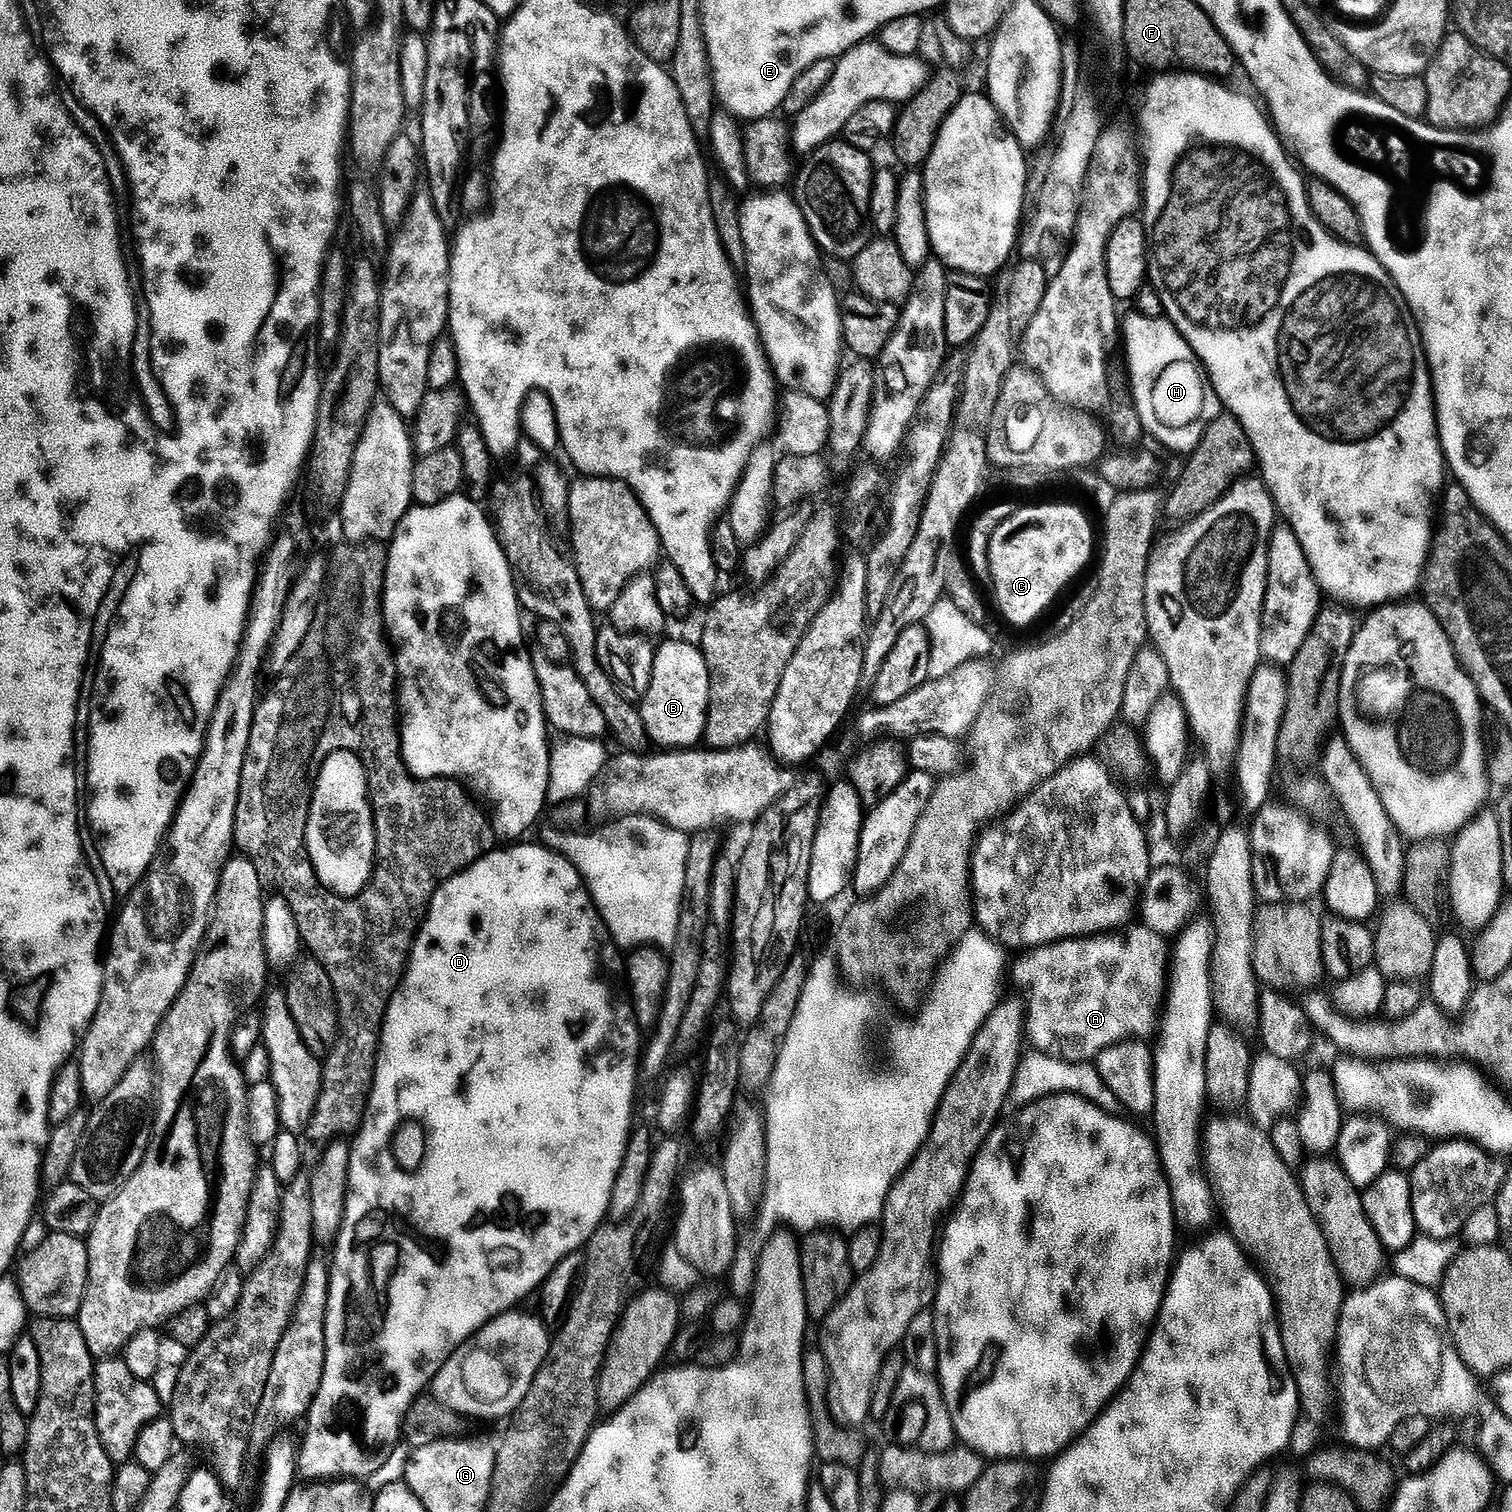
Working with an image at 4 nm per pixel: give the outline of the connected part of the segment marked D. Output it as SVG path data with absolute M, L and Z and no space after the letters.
M516 842L516 843L513 843L513 844L512 844L512 845L511 845L511 846L504 846L504 849L502 849L502 848L503 848L503 847L501 847L501 848L500 848L500 849L499 849L499 850L493 850L493 851L491 851L491 852L489 852L489 853L488 853L488 855L486 855L486 856L483 856L483 858L482 858L482 859L481 859L481 860L475 860L475 861L474 861L474 862L473 862L473 864L471 864L471 866L470 866L470 867L468 867L468 869L467 869L467 870L466 870L466 871L464 871L464 872L457 872L457 873L456 873L456 875L454 875L454 876L452 876L452 877L450 877L450 879L448 879L448 880L445 880L445 881L443 881L443 883L441 883L441 885L440 885L440 887L439 887L439 888L437 888L437 890L436 890L436 893L434 893L434 895L432 895L432 900L431 900L431 901L430 901L430 903L429 903L429 904L428 904L428 910L427 910L427 912L425 912L425 913L424 913L424 918L423 918L423 921L422 921L422 923L421 923L421 926L420 926L420 929L421 929L421 930L423 930L423 932L424 932L424 937L423 937L423 938L422 938L422 942L421 942L421 943L420 943L420 944L419 944L419 946L418 946L418 947L416 947L416 960L412 960L412 961L410 961L410 962L409 962L409 973L408 973L408 974L406 974L406 975L405 975L405 976L404 976L404 981L403 981L403 982L402 982L402 983L401 983L401 989L400 989L400 991L399 991L399 995L397 995L397 996L396 996L396 1001L394 1001L394 1003L392 1003L392 1014L391 1014L391 1015L387 1015L387 1016L386 1016L386 1018L385 1018L385 1019L384 1019L384 1029L383 1029L383 1030L382 1030L382 1034L381 1034L381 1035L380 1035L380 1054L379 1054L379 1056L377 1056L377 1057L376 1057L376 1077L375 1077L375 1078L374 1078L374 1082L373 1082L373 1083L372 1083L372 1093L371 1093L371 1094L369 1094L369 1096L368 1096L368 1112L367 1112L367 1114L366 1114L366 1115L364 1115L364 1123L363 1123L363 1124L361 1124L361 1126L360 1126L360 1131L359 1131L359 1132L357 1132L357 1133L355 1133L355 1136L354 1136L354 1139L353 1139L353 1140L352 1140L352 1141L351 1141L351 1152L350 1152L350 1154L349 1154L349 1180L348 1180L348 1196L347 1196L347 1197L346 1197L346 1198L345 1198L345 1212L344 1212L344 1221L342 1221L342 1223L341 1223L341 1226L340 1226L340 1232L339 1232L339 1233L338 1233L338 1234L337 1234L337 1238L336 1238L336 1243L335 1243L335 1245L334 1245L334 1251L333 1251L333 1252L332 1252L332 1253L334 1253L334 1252L336 1252L336 1253L334 1253L334 1254L333 1254L333 1255L332 1255L332 1253L331 1253L331 1256L330 1256L330 1265L331 1265L331 1280L330 1280L330 1282L329 1282L329 1306L328 1306L328 1313L327 1313L327 1314L326 1314L326 1318L325 1318L325 1372L324 1372L324 1373L323 1373L323 1374L322 1374L322 1382L321 1382L321 1388L320 1388L320 1389L319 1389L319 1390L318 1390L318 1392L317 1392L317 1396L316 1396L316 1397L314 1397L314 1399L313 1399L313 1402L312 1402L312 1407L311 1407L311 1408L310 1408L310 1409L309 1409L309 1411L308 1411L308 1412L307 1412L307 1415L306 1415L306 1422L308 1422L308 1433L306 1433L306 1434L305 1434L305 1436L304 1436L304 1445L303 1445L303 1444L302 1444L302 1443L301 1443L301 1444L300 1444L300 1445L299 1445L299 1448L298 1448L298 1472L299 1472L299 1475L300 1475L300 1476L301 1476L301 1477L303 1477L303 1479L304 1479L304 1480L305 1480L305 1481L308 1481L308 1482L336 1482L336 1481L338 1481L338 1480L340 1480L340 1479L341 1479L341 1478L343 1478L343 1479L345 1479L345 1480L355 1480L355 1481L357 1481L357 1482L367 1482L367 1480L368 1480L368 1479L369 1479L369 1478L370 1478L370 1476L371 1476L371 1475L372 1475L372 1474L375 1474L375 1473L377 1473L377 1471L378 1471L378 1470L379 1470L379 1469L381 1469L381 1467L382 1467L382 1466L383 1466L383 1465L385 1465L385 1463L386 1463L386 1460L387 1460L387 1459L388 1459L388 1458L390 1458L390 1454L392 1454L392 1453L393 1453L393 1451L394 1451L394 1448L395 1448L395 1446L396 1446L396 1444L398 1444L398 1443L401 1443L401 1440L402 1440L402 1429L403 1429L403 1427L404 1427L404 1418L405 1418L405 1416L406 1416L406 1414L407 1414L407 1412L408 1412L408 1411L409 1411L409 1410L411 1410L411 1406L412 1406L412 1404L413 1404L413 1403L414 1403L414 1402L415 1402L415 1400L416 1400L416 1399L418 1399L418 1398L419 1398L419 1397L420 1397L420 1396L421 1396L421 1395L422 1395L422 1393L423 1393L423 1392L424 1392L424 1391L425 1391L425 1389L427 1389L427 1388L428 1388L428 1387L429 1387L429 1385L431 1385L431 1383L432 1383L432 1379L434 1379L434 1377L435 1377L435 1376L436 1376L436 1375L437 1375L437 1374L438 1374L438 1370L442 1370L442 1366L443 1366L443 1365L444 1365L444 1364L445 1364L445 1362L446 1362L446 1361L447 1361L447 1360L449 1360L449 1358L451 1358L451 1357L452 1357L452 1355L453 1355L453 1354L455 1354L455 1352L458 1352L458 1351L460 1351L460 1348L461 1348L461 1346L462 1346L462 1345L463 1345L463 1344L464 1344L464 1343L465 1343L465 1342L466 1342L466 1341L467 1341L467 1340L468 1340L468 1339L470 1339L470 1338L471 1338L471 1337L472 1337L472 1336L473 1336L473 1335L475 1335L475 1333L476 1333L476 1332L477 1332L477 1331L479 1331L479 1329L480 1329L480 1328L481 1328L481 1327L483 1327L483 1326L484 1326L484 1325L486 1325L486 1324L488 1324L488 1323L490 1323L490 1321L491 1321L491 1320L492 1320L492 1319L494 1319L494 1318L495 1318L495 1317L496 1317L496 1316L500 1316L500 1315L502 1315L502 1314L503 1314L503 1313L504 1313L504 1312L509 1312L509 1311L511 1311L511 1310L512 1310L512 1309L515 1309L515 1308L516 1308L516 1307L517 1307L517 1305L519 1305L519 1304L520 1304L520 1303L521 1303L521 1302L519 1302L519 1300L524 1300L524 1299L526 1299L526 1298L527 1298L527 1296L528 1296L528 1295L530 1295L530 1294L531 1294L531 1292L532 1292L532 1291L534 1291L534 1293L535 1293L535 1292L536 1292L536 1291L537 1291L537 1289L539 1289L539 1288L540 1288L540 1287L541 1287L541 1285L543 1285L543 1283L544 1283L544 1281L545 1281L545 1280L546 1280L546 1279L548 1279L548 1276L549 1276L549 1275L550 1275L550 1274L551 1274L551 1272L552 1272L552 1271L553 1271L553 1270L554 1270L554 1269L555 1269L555 1267L556 1267L556 1266L558 1266L558 1264L559 1264L559 1263L560 1263L560 1262L562 1262L562 1260L563 1260L563 1259L564 1259L564 1258L566 1258L566 1257L567 1257L567 1256L568 1256L568 1255L572 1255L572 1254L574 1254L574 1253L575 1253L575 1252L578 1252L578 1251L581 1251L581 1249L583 1249L583 1248L584 1248L584 1247L585 1247L585 1245L587 1245L587 1243L588 1243L588 1241L589 1241L589 1240L591 1240L591 1239L592 1239L592 1236L593 1236L593 1235L594 1235L594 1234L595 1234L595 1232L596 1232L596 1230L597 1230L597 1228L599 1228L599 1227L600 1227L600 1225L601 1225L601 1224L603 1224L603 1223L605 1223L605 1220L606 1220L606 1217L607 1217L607 1216L608 1216L608 1207L609 1207L609 1206L610 1206L610 1198L611 1198L611 1197L612 1197L612 1191L613 1191L613 1190L614 1190L614 1182L615 1182L615 1181L616 1181L616 1179L617 1179L617 1178L618 1178L618 1170L619 1170L619 1169L620 1169L620 1167L621 1167L621 1166L622 1166L622 1162L623 1162L623 1161L624 1161L624 1155L625 1155L625 1154L626 1154L626 1150L627 1150L627 1149L628 1149L628 1142L629 1142L629 1139L630 1139L630 1137L631 1137L631 1136L632 1136L632 1134L633 1134L633 1132L634 1132L634 1123L633 1123L633 1124L632 1124L632 1107L634 1107L634 1106L635 1106L635 1104L636 1104L636 1100L637 1100L637 1101L638 1101L638 1073L639 1073L639 1070L640 1070L640 1062L641 1062L641 1059L642 1059L642 1036L641 1036L641 1040L640 1040L640 1035L642 1035L642 1029L641 1029L641 1027L640 1027L640 1025L639 1025L639 1024L637 1024L637 1022L636 1022L636 1013L635 1013L635 1011L634 1011L634 1009L633 1009L633 1007L632 1007L632 1005L631 1005L631 1003L630 1003L630 1000L629 1000L629 997L628 997L628 996L627 996L627 995L626 995L626 984L625 984L625 981L624 981L624 980L623 980L623 979L622 979L622 973L623 973L623 972L624 972L624 971L625 971L625 968L626 968L626 964L625 964L625 961L624 961L624 960L623 960L623 959L622 959L622 952L621 952L621 949L619 949L619 948L617 948L617 946L616 946L616 943L615 943L615 942L613 942L613 941L612 941L612 935L611 935L611 934L610 934L610 933L609 933L609 932L608 932L608 928L607 928L607 926L605 926L605 925L604 925L604 919L603 919L603 918L602 918L602 917L601 917L601 916L600 916L600 912L599 912L599 910L597 910L597 908L596 908L596 904L595 904L595 903L594 903L594 901L593 901L593 900L592 900L592 896L591 896L591 895L590 895L590 894L589 894L589 893L588 893L588 886L587 886L587 884L585 884L585 883L584 883L584 878L583 878L583 876L581 876L581 874L580 874L580 872L579 872L579 870L577 870L577 869L576 869L576 867L574 867L574 866L573 866L573 865L572 865L572 864L571 864L571 862L570 862L570 861L568 861L568 859L566 859L566 857L564 857L564 856L561 856L561 855L560 855L560 853L559 853L559 851L556 851L556 850L553 850L553 849L552 849L552 852L551 852L551 850L550 850L550 849L548 849L548 848L543 848L543 846L542 846L542 845L540 845L540 844L524 844L524 843L528 843L528 842Z

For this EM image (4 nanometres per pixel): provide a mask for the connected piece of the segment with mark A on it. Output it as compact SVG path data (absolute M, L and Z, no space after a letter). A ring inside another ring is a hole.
M1137 926L1129 927L1125 936L1116 936L1120 934L1101 934L1098 936L1089 936L1079 940L1060 940L1057 944L1045 944L1043 948L1033 948L1025 951L1024 956L1016 965L1011 965L1010 980L1017 984L1022 991L1028 995L1028 1013L1023 1013L1022 1025L1026 1033L1027 1043L1033 1044L1037 1053L1043 1054L1049 1058L1063 1060L1072 1066L1080 1066L1085 1062L1095 1061L1096 1057L1101 1056L1107 1048L1115 1044L1121 1044L1123 1040L1135 1040L1137 1038L1148 1038L1148 1035L1155 1033L1158 1028L1158 1013L1162 1008L1162 999L1166 993L1166 977L1169 974L1170 944L1165 937L1159 936L1154 930Z

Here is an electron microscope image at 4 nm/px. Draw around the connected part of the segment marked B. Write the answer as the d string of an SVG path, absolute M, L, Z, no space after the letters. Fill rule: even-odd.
M684 640L661 643L656 650L648 692L638 704L649 741L661 744L659 747L664 750L695 749L704 740L711 701L711 674L701 649Z

